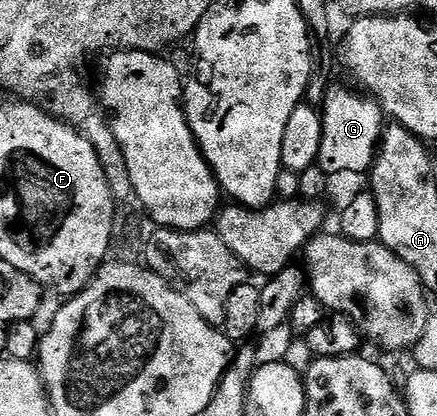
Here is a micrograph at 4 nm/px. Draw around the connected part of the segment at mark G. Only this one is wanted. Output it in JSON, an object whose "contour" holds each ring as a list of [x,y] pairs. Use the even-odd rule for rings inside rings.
{"contour":[[[333,85],[322,98],[324,102],[320,115],[322,148],[318,164],[330,176],[336,176],[336,174],[367,175],[371,171],[373,162],[376,161],[380,138],[384,135],[386,115],[379,101],[367,93],[352,90]]]}

